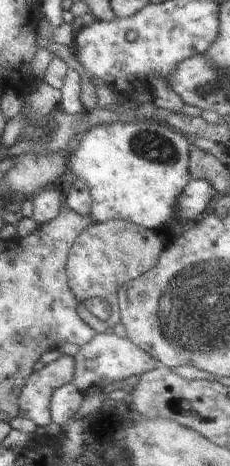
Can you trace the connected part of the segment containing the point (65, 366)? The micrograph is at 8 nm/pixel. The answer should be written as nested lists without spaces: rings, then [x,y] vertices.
[[[62,354],[37,372],[32,372],[22,386],[18,400],[18,416],[29,418],[36,426],[52,422],[50,398],[52,392],[71,383],[74,375],[74,358]]]

